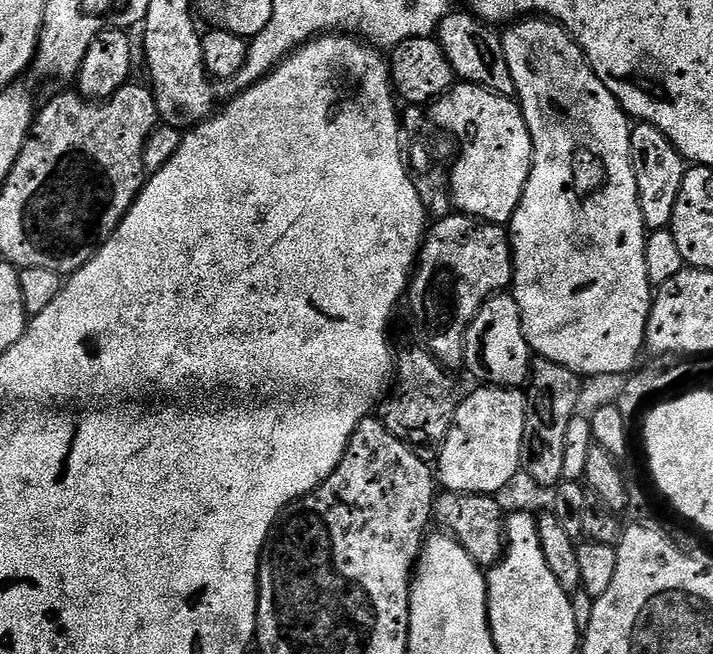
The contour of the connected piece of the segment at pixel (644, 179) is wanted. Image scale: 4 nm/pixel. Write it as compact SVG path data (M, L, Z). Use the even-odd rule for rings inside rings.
M637 123L632 130L630 146L644 227L648 230L668 228L674 214L674 202L678 202L678 190L682 190L686 161L670 138L653 124Z

